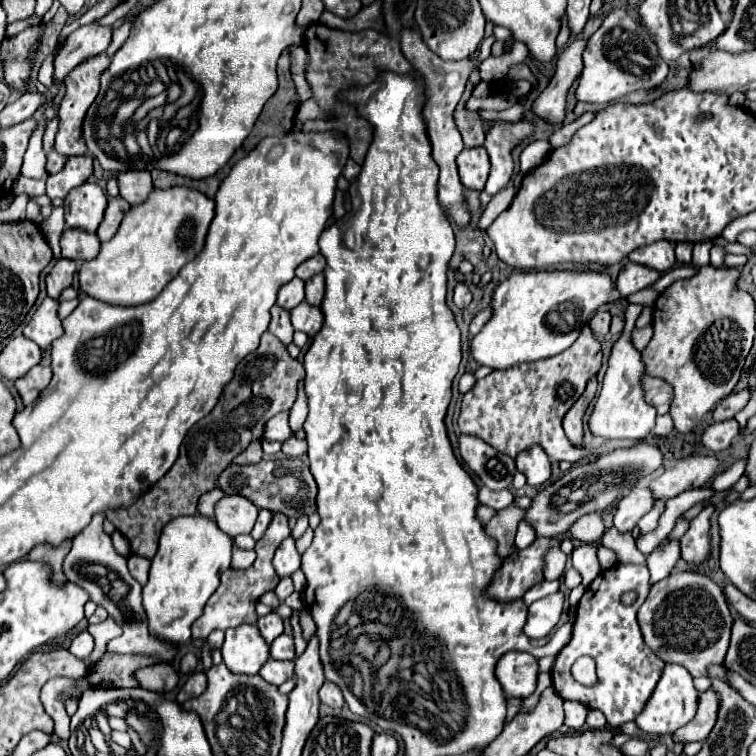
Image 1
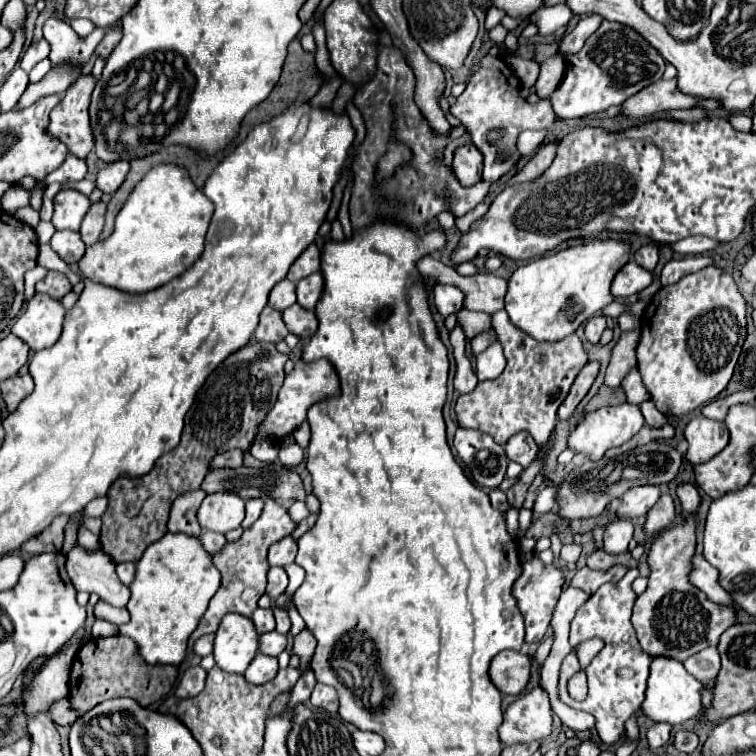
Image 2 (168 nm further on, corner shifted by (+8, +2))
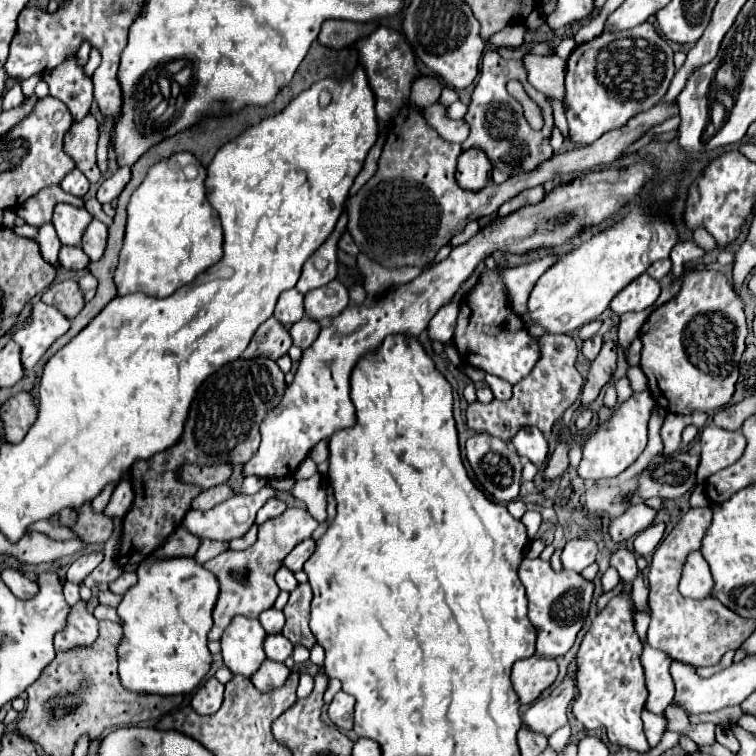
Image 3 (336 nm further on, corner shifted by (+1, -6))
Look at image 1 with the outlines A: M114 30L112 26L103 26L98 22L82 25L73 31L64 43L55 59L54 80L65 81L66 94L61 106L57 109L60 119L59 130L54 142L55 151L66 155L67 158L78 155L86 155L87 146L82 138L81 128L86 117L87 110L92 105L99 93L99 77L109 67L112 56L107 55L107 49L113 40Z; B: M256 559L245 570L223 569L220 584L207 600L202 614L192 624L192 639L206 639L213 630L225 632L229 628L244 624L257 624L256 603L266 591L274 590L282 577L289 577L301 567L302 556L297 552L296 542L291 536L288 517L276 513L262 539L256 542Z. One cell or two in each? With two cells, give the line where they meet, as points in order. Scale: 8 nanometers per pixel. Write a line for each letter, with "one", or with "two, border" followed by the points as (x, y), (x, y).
A: two, border (105, 52), (81, 61), (65, 77), (65, 80)
B: two, border (290, 536), (276, 548), (272, 556), (271, 564), (279, 578)

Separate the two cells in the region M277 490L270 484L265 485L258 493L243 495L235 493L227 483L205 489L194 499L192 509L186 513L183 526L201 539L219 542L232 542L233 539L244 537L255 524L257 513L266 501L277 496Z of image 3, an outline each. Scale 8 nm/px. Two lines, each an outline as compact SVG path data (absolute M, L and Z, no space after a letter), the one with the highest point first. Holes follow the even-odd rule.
M227 483L218 485L216 487L210 487L205 489L194 499L192 509L199 511L209 511L215 505L219 505L226 499L234 497L235 491Z
M270 484L265 485L258 493L243 495L235 493L231 499L222 501L209 511L191 509L184 517L183 526L201 539L211 539L219 542L232 542L233 539L244 537L249 529L255 524L257 513L265 505L266 501L277 496L277 490Z

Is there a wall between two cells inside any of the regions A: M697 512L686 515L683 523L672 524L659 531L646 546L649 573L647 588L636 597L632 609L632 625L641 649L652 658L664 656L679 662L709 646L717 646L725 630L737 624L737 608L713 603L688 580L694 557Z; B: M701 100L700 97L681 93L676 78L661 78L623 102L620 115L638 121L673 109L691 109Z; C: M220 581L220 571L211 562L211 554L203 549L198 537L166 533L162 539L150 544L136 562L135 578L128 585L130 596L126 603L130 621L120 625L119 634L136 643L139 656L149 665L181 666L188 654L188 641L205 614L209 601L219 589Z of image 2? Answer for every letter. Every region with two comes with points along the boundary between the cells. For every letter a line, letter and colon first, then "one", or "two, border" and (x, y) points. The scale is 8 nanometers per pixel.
A: one
B: one
C: one

